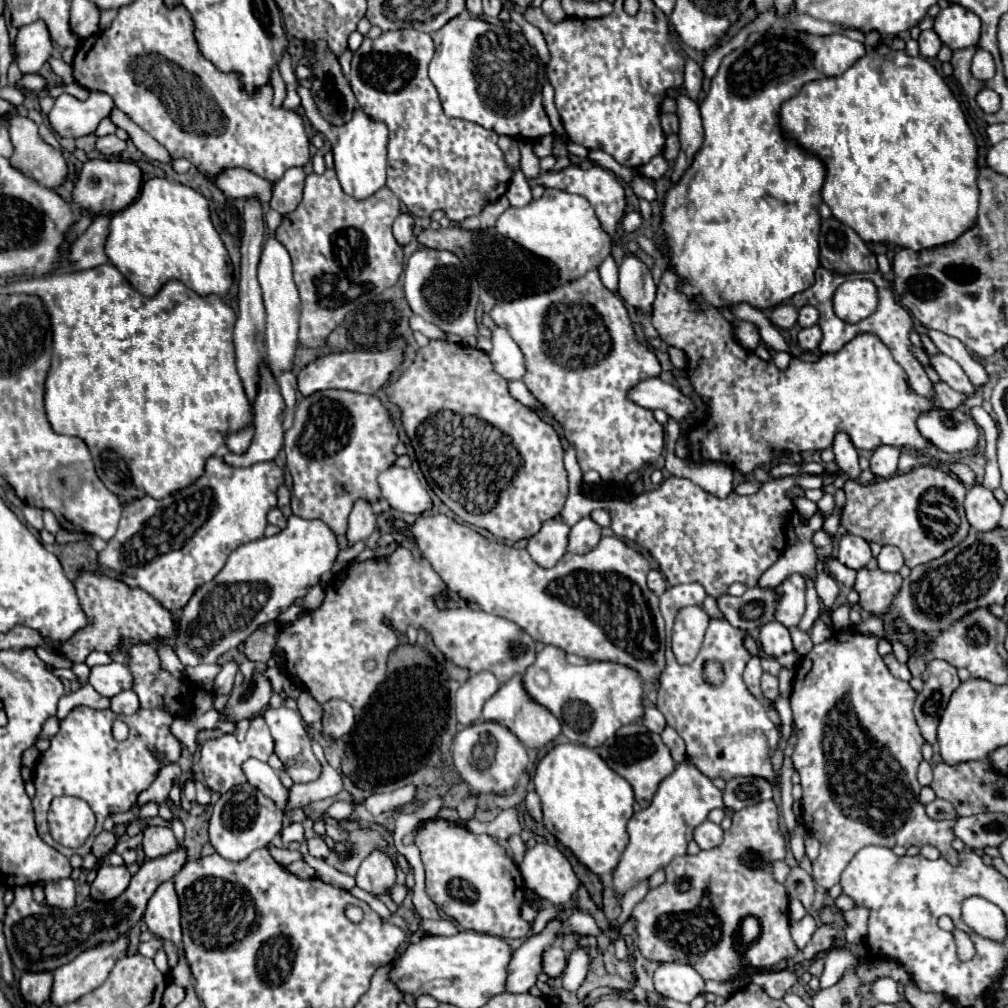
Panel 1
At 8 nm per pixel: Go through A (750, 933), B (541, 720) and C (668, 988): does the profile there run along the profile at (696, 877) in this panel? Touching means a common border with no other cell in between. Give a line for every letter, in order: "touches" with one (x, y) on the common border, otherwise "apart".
A: touches (739, 930)
B: apart
C: touches (688, 964)

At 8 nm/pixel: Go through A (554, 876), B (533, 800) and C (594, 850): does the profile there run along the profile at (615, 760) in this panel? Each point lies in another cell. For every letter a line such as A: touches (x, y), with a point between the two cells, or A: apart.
A: apart
B: apart
C: touches (617, 773)

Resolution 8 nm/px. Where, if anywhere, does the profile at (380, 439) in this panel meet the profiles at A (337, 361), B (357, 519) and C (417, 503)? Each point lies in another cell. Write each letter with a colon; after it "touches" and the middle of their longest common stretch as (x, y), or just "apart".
A: touches (341, 389)
B: touches (352, 507)
C: touches (377, 480)

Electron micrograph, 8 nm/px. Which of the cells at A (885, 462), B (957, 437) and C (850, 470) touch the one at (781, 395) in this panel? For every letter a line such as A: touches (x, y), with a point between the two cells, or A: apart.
A: touches (885, 444)
B: touches (926, 411)
C: touches (848, 438)

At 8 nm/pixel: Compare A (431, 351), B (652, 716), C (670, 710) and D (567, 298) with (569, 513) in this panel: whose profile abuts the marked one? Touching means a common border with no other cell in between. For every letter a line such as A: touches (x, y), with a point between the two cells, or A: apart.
A: touches (568, 482)
B: apart
C: touches (691, 582)
D: touches (576, 456)

